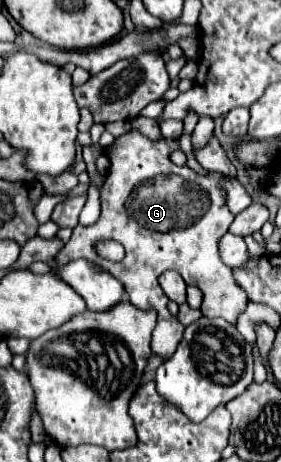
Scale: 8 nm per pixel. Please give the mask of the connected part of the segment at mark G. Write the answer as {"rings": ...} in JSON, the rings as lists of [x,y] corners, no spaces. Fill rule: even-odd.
{"rings":[[[130,130],[116,140],[116,152],[110,154],[110,168],[100,190],[102,216],[92,226],[76,226],[72,238],[58,254],[56,264],[66,264],[76,258],[86,258],[96,266],[108,270],[124,284],[128,300],[140,308],[154,308],[158,312],[158,324],[152,332],[152,352],[168,360],[180,338],[182,324],[172,320],[168,312],[168,298],[158,284],[158,276],[166,270],[178,272],[186,284],[194,284],[204,294],[204,316],[224,318],[236,324],[238,314],[246,308],[246,294],[234,284],[232,270],[220,260],[218,240],[228,232],[234,214],[224,202],[224,194],[218,188],[218,176],[198,176],[186,166],[170,162],[170,150],[176,150],[176,140],[150,142],[146,136]],[[182,190],[186,190],[186,206],[182,206]],[[102,240],[116,240],[124,246],[126,256],[120,262],[110,262],[96,254],[96,244]]]}

